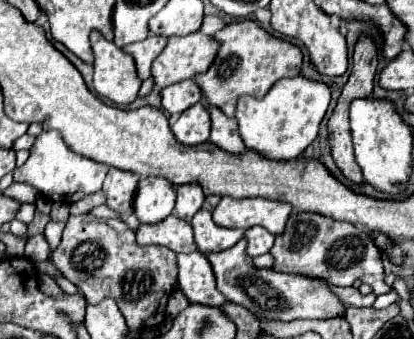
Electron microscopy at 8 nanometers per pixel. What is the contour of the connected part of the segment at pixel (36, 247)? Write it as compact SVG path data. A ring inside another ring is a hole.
M37 235L37 237L31 237L27 241L27 247L25 247L25 257L31 259L33 263L41 263L45 259L49 259L49 245L45 241L43 235Z

